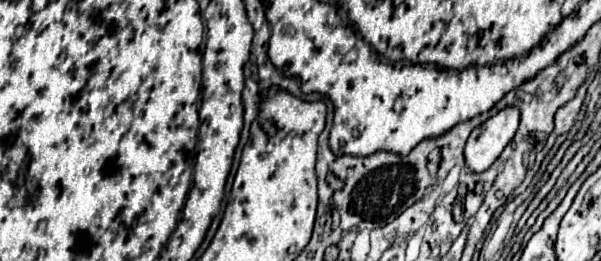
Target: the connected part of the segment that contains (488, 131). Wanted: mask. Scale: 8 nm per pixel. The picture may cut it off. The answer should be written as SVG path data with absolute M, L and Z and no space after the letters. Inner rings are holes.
M504 107L486 123L476 127L466 143L466 165L476 173L488 169L514 137L518 121L520 111L516 107Z

